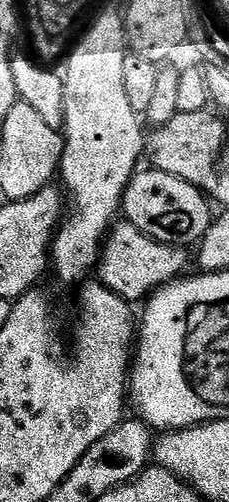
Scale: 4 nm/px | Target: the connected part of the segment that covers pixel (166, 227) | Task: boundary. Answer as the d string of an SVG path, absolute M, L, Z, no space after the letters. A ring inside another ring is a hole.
M136 170L123 194L122 210L126 222L132 223L142 235L153 237L159 243L168 243L171 247L187 249L190 243L198 244L213 222L213 203L207 192L197 183L173 177L173 173L143 170Z

